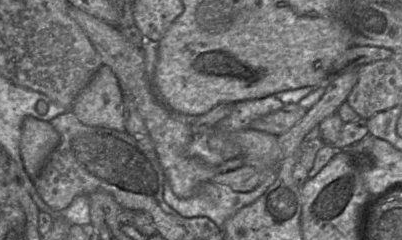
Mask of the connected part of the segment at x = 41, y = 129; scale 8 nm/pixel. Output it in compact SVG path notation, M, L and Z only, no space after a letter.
M32 116L24 118L20 138L21 158L24 169L32 180L38 177L59 141L60 135L50 121Z

